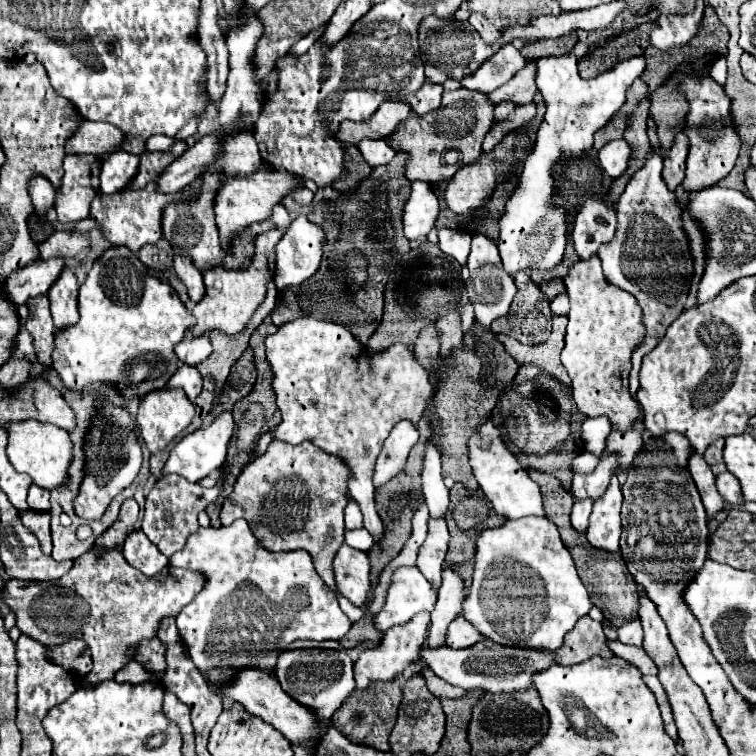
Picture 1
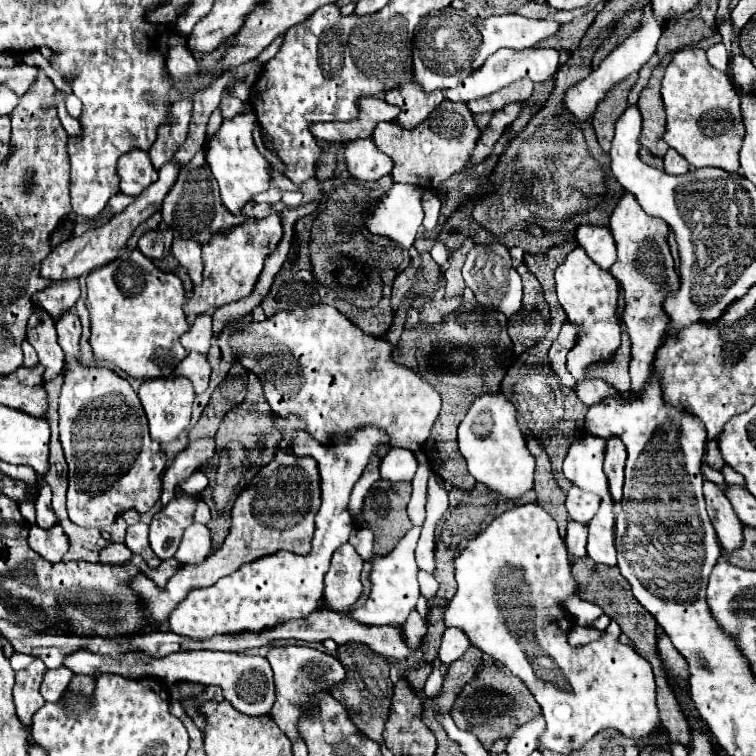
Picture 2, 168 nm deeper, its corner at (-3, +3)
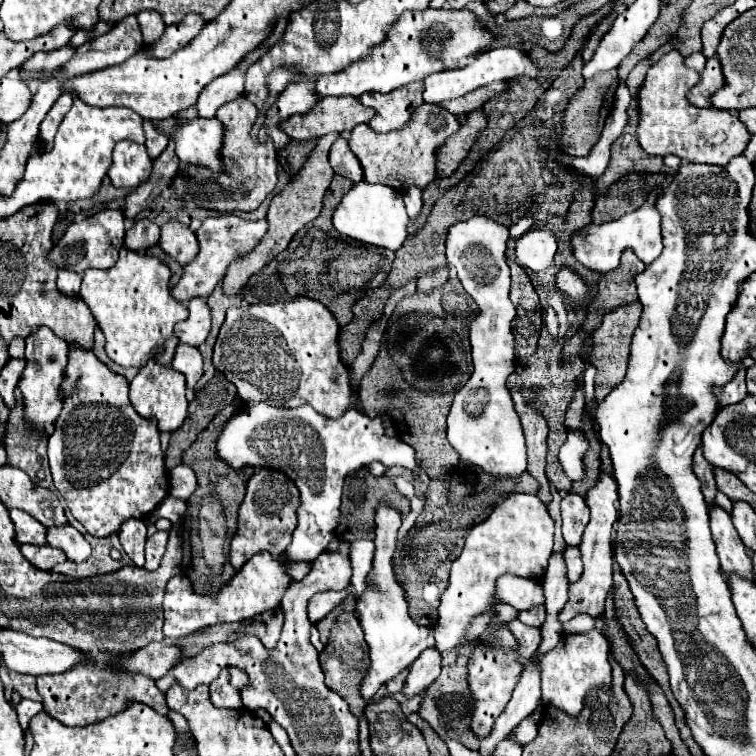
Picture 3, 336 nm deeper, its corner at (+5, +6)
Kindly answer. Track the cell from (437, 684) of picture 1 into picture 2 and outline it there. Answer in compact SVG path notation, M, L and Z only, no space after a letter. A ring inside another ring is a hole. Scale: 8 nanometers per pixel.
M423 664L421 668L413 668L413 670L405 672L403 676L409 680L409 684L411 684L411 688L413 688L415 692L421 692L429 674L431 674L431 666L429 666L429 664Z

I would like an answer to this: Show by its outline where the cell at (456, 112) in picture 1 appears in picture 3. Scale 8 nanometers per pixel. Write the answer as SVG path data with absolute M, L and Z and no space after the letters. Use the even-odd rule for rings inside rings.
M423 103L413 115L413 121L405 129L393 133L375 133L369 125L361 123L349 133L349 147L361 161L367 183L383 183L393 189L405 189L409 185L427 187L437 177L437 149L459 129L459 121L453 113L435 103Z

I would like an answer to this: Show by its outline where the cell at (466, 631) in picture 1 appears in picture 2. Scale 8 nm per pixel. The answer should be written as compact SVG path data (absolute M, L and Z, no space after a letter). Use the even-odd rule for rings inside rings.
M447 628L443 632L441 648L439 648L439 660L441 660L441 664L449 666L459 656L463 656L467 648L469 648L469 640L465 638L465 634L459 628Z

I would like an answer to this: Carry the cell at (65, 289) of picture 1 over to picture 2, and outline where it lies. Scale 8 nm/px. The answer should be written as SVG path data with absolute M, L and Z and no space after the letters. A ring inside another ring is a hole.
M65 310L61 318L57 320L57 334L59 334L59 346L65 352L67 370L63 376L63 388L59 394L59 440L65 452L65 460L69 466L67 480L67 510L71 522L83 526L83 528L99 528L113 524L123 512L135 510L139 514L149 512L161 498L161 474L167 466L167 458L161 452L161 446L151 440L147 416L143 412L141 400L131 388L131 384L117 376L113 370L101 368L101 366L83 366L79 362L81 348L81 322L79 316L73 314L73 310Z

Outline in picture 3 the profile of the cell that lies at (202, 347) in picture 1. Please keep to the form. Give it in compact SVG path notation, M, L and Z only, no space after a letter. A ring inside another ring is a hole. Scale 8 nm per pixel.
M195 297L193 301L189 301L189 317L175 325L175 335L181 343L199 347L201 343L205 343L209 331L211 331L211 315L207 301Z

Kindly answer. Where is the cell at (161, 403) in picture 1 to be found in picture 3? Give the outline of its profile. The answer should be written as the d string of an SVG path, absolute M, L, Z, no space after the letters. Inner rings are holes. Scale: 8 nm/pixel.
M149 361L135 379L131 381L131 391L129 399L137 413L145 419L155 419L159 431L175 431L183 425L185 415L187 415L187 397L185 397L185 375L175 371L173 367L163 367L157 365L155 361Z

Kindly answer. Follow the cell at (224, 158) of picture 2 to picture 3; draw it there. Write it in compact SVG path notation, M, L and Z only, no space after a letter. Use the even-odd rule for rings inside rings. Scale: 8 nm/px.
M171 117L157 123L167 137L175 139L175 153L183 163L207 167L217 173L225 171L225 161L221 157L225 125L221 121L197 117L189 123L179 123Z

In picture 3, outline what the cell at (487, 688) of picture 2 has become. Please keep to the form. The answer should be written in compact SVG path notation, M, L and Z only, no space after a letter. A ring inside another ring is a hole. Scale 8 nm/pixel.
M459 655L455 663L445 665L441 669L441 675L433 681L433 685L427 687L423 693L423 703L419 707L421 717L441 735L441 739L459 739L465 747L477 751L479 749L479 737L471 731L471 717L473 717L473 697L467 681L467 655Z

